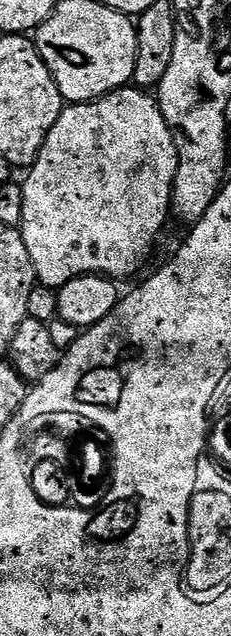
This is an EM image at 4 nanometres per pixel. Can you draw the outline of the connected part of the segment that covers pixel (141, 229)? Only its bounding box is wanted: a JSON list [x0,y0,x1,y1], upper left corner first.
[20,88,178,288]

